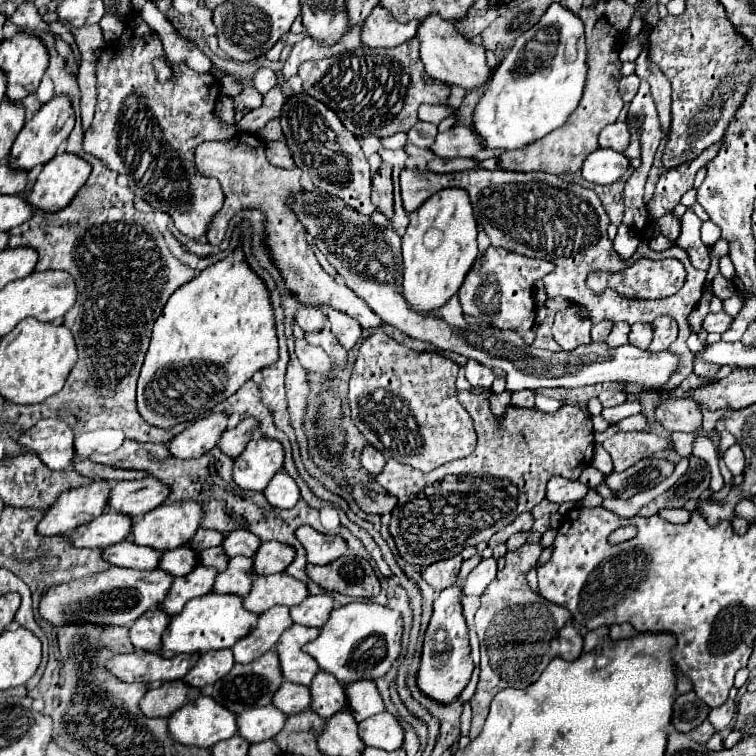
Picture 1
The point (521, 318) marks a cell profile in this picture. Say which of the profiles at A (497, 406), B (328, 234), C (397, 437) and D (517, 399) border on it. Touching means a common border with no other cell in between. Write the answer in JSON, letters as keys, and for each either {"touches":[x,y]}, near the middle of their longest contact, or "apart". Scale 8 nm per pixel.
{"A":"apart","B":{"touches":[500,329]},"C":"apart","D":"apart"}

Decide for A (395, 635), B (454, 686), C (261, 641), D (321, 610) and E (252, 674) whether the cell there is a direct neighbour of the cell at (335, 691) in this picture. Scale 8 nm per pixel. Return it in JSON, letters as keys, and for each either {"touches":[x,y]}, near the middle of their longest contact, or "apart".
{"A":{"touches":[333,676]},"B":"apart","C":"apart","D":"apart","E":"apart"}

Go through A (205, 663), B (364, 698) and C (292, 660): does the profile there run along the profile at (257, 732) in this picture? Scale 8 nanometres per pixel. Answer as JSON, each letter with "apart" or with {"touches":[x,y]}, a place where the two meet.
{"A":"apart","B":"apart","C":"apart"}

